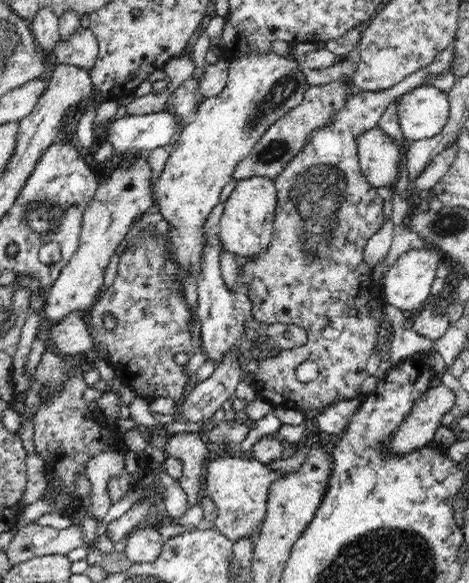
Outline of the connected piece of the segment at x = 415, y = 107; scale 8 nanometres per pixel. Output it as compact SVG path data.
M417 86L399 99L398 123L407 143L438 135L448 117L447 92L437 87Z

